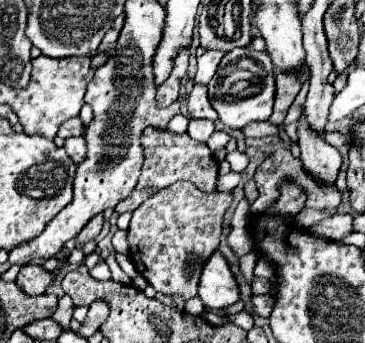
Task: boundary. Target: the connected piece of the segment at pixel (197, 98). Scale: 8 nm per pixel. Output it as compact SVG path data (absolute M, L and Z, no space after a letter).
M194 86L194 90L188 96L188 112L192 118L204 118L204 120L216 120L218 114L214 114L214 108L208 102L208 92L204 86Z

